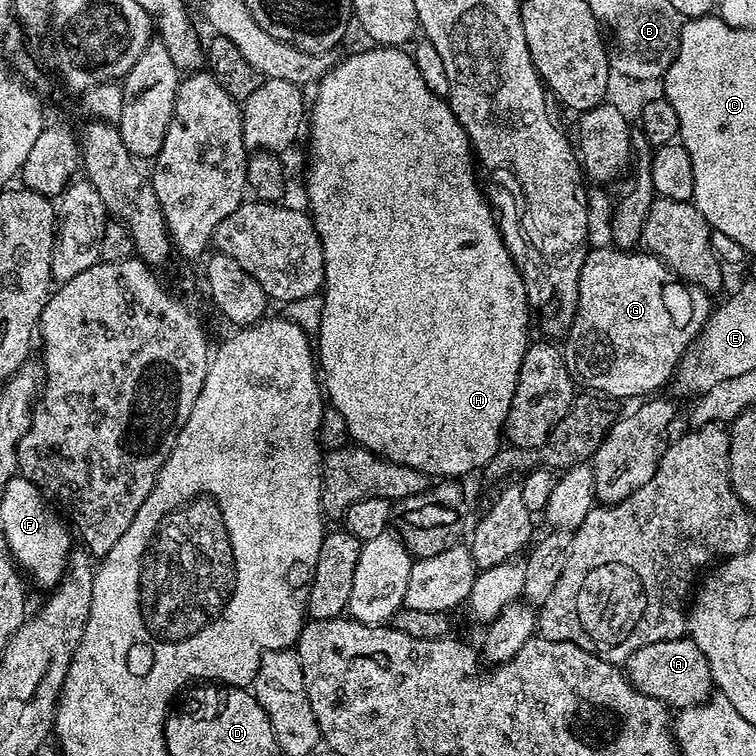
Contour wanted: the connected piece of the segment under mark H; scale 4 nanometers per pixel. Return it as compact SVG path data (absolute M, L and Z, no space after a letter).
M368 46L365 52L356 52L353 56L348 56L344 61L337 63L335 67L328 71L315 85L316 101L310 104L310 126L312 122L312 165L308 168L308 205L307 211L310 213L314 226L318 230L318 238L322 242L322 254L324 255L324 286L322 289L322 297L324 305L321 312L321 324L318 331L318 368L322 373L322 388L326 393L326 400L331 407L336 408L338 414L342 414L345 419L347 435L359 447L370 450L376 456L383 456L385 460L393 460L396 464L401 464L407 468L413 468L419 472L423 472L429 478L461 478L460 476L468 476L472 471L482 470L490 462L490 458L494 458L494 454L500 451L502 447L502 429L504 421L508 418L510 410L510 402L514 398L514 390L518 382L518 374L522 370L522 358L526 354L530 343L528 337L528 312L530 316L530 305L528 303L528 295L526 294L526 286L522 274L517 270L515 262L512 261L510 250L506 246L506 242L500 233L500 225L493 212L488 197L476 185L476 172L478 176L478 168L472 165L474 161L474 149L471 141L468 140L468 134L464 127L460 124L458 118L452 112L452 107L448 105L447 99L443 95L440 96L434 89L428 85L426 77L420 73L418 65L412 61L410 53L406 52L403 47L383 47Z

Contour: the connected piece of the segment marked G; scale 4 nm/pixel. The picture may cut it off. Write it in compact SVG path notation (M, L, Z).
M607 246L608 248L593 247L586 259L582 262L582 274L578 278L578 302L576 303L576 313L574 314L574 322L568 327L566 335L562 340L562 351L564 353L564 361L566 362L566 370L572 375L573 381L577 385L580 384L581 389L587 390L592 394L603 394L608 398L615 398L617 401L624 400L627 396L640 396L639 398L651 397L658 388L664 383L673 379L676 367L679 366L684 351L689 348L692 341L696 339L696 333L704 329L709 316L714 311L714 304L711 304L709 293L703 288L689 287L680 277L675 276L664 261L658 256L653 256L647 250L625 250L615 246Z

